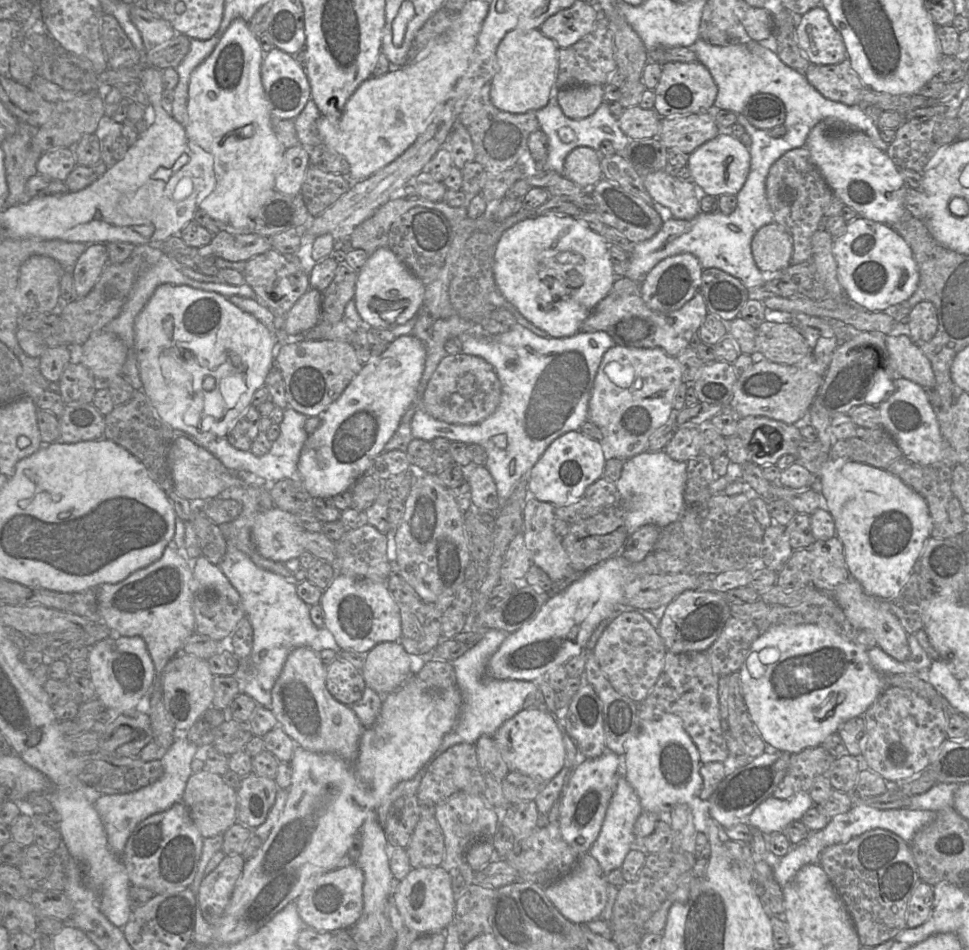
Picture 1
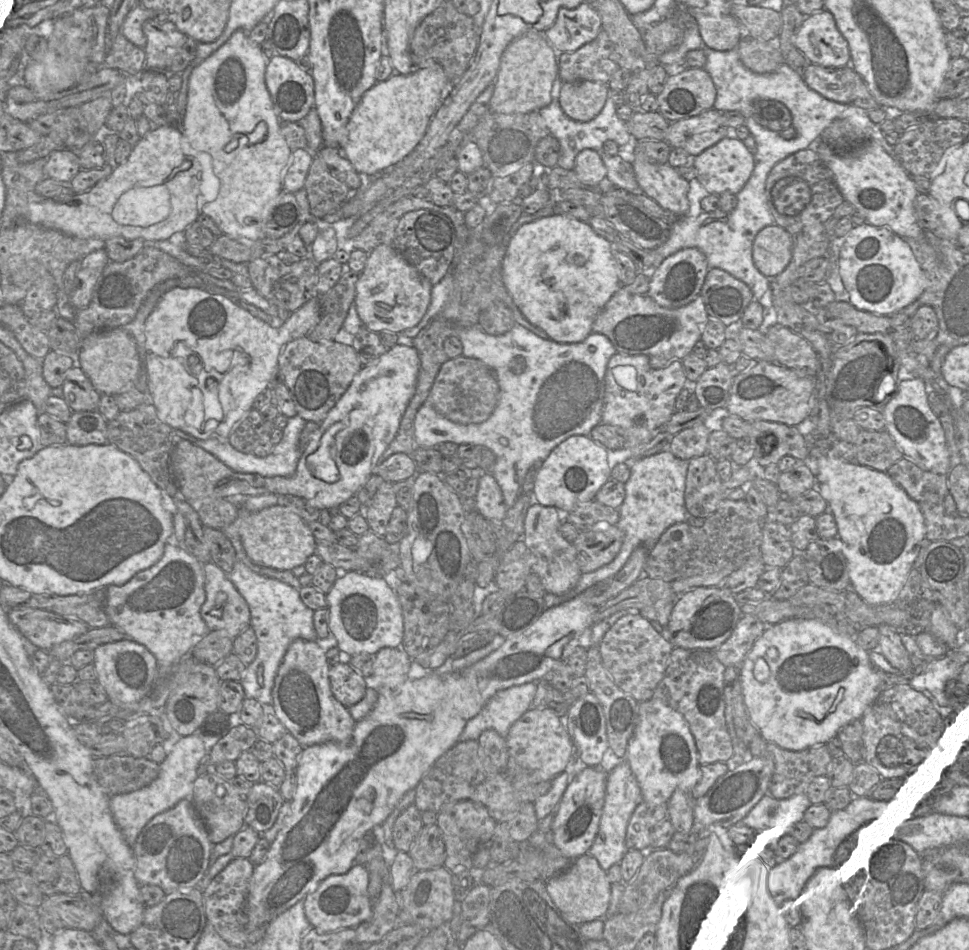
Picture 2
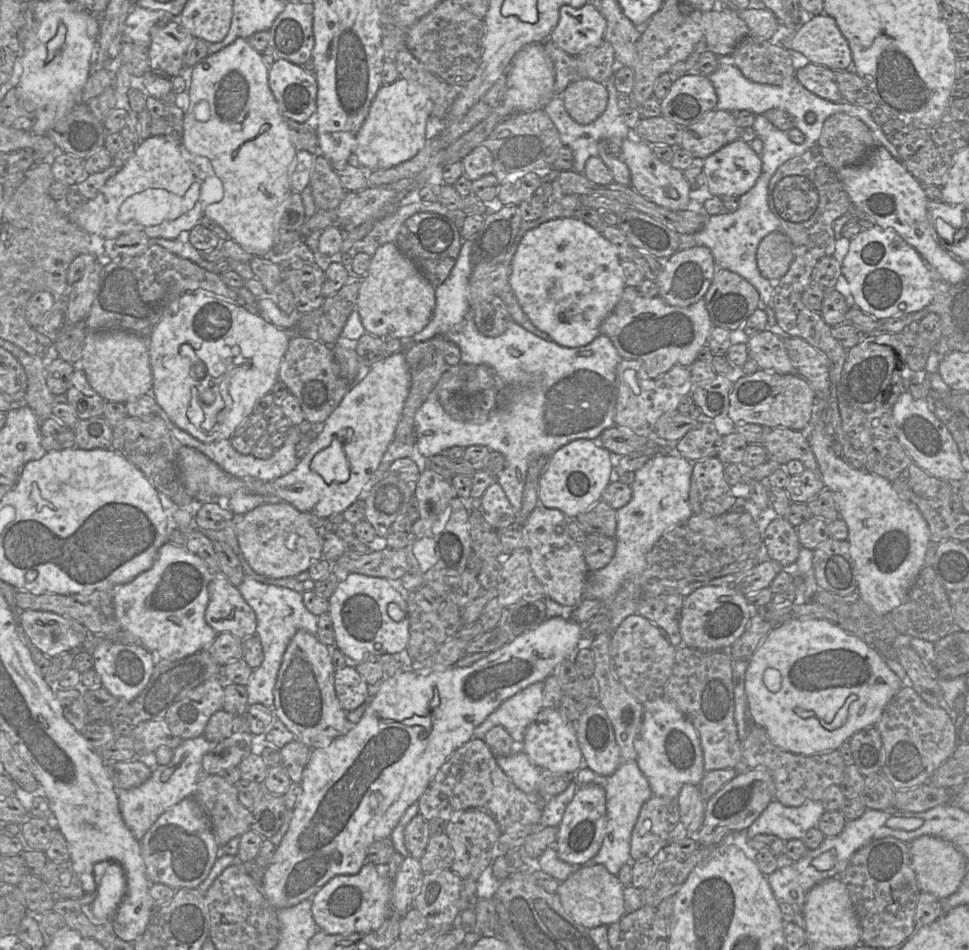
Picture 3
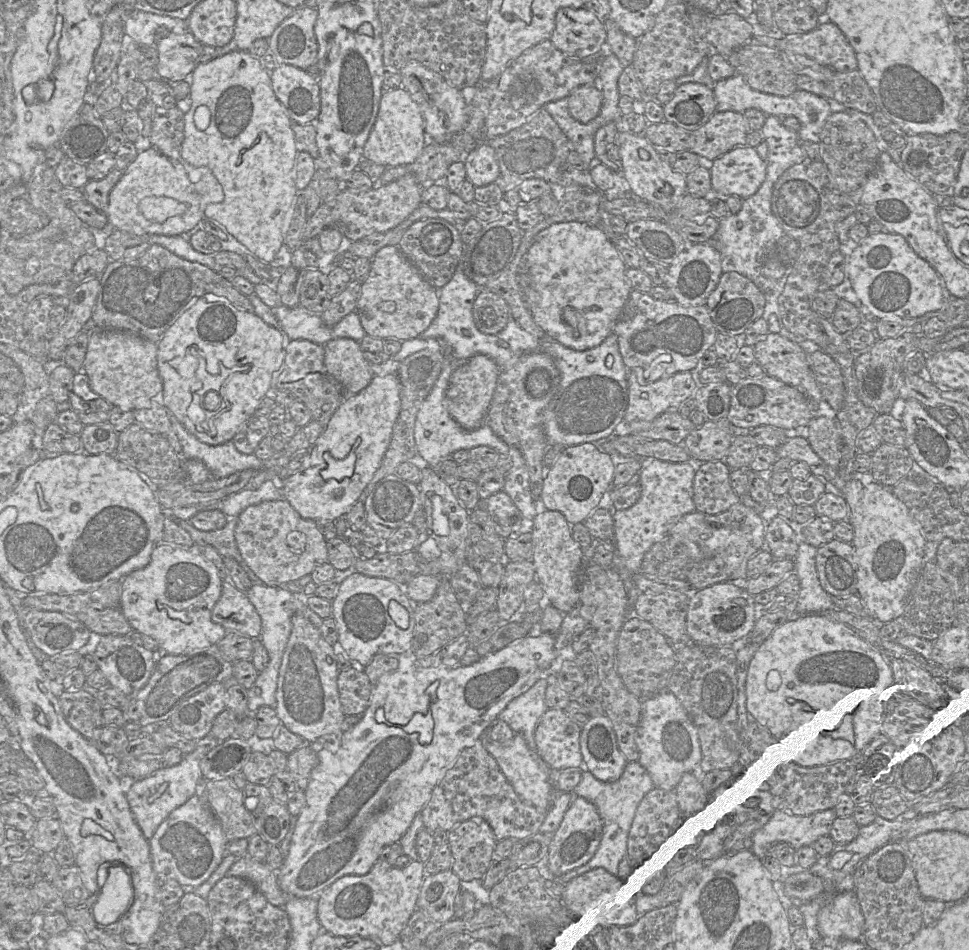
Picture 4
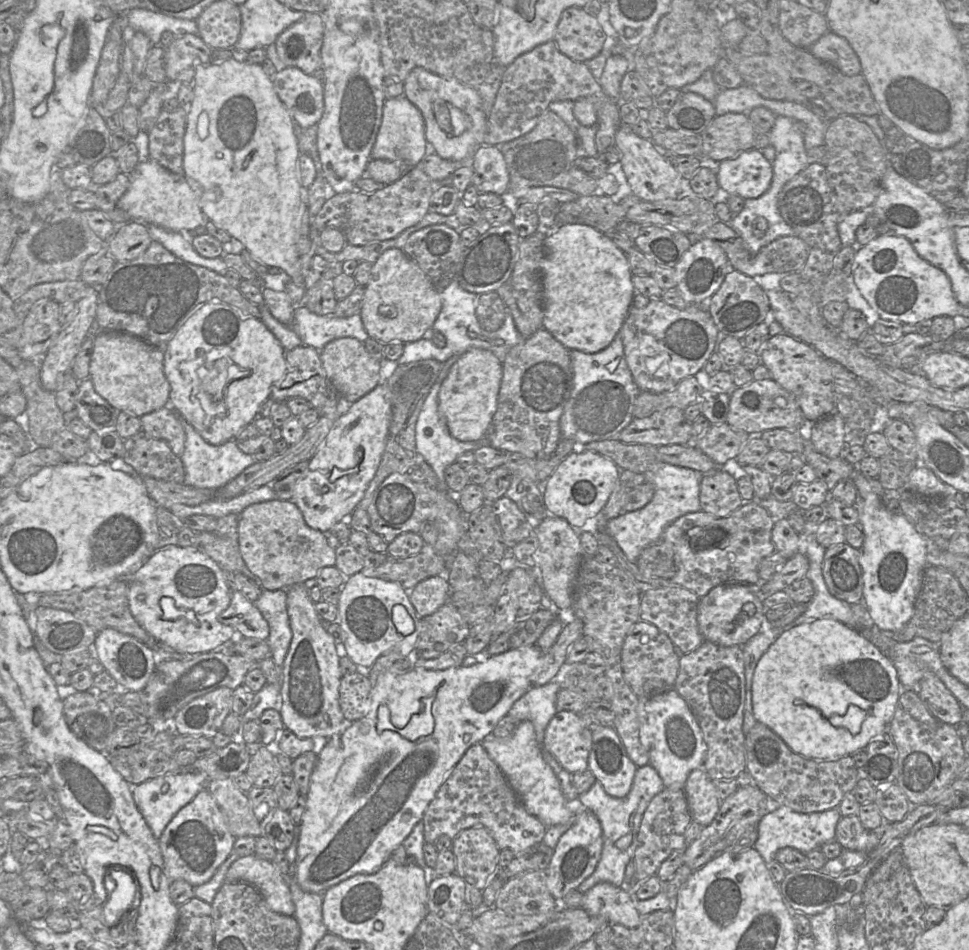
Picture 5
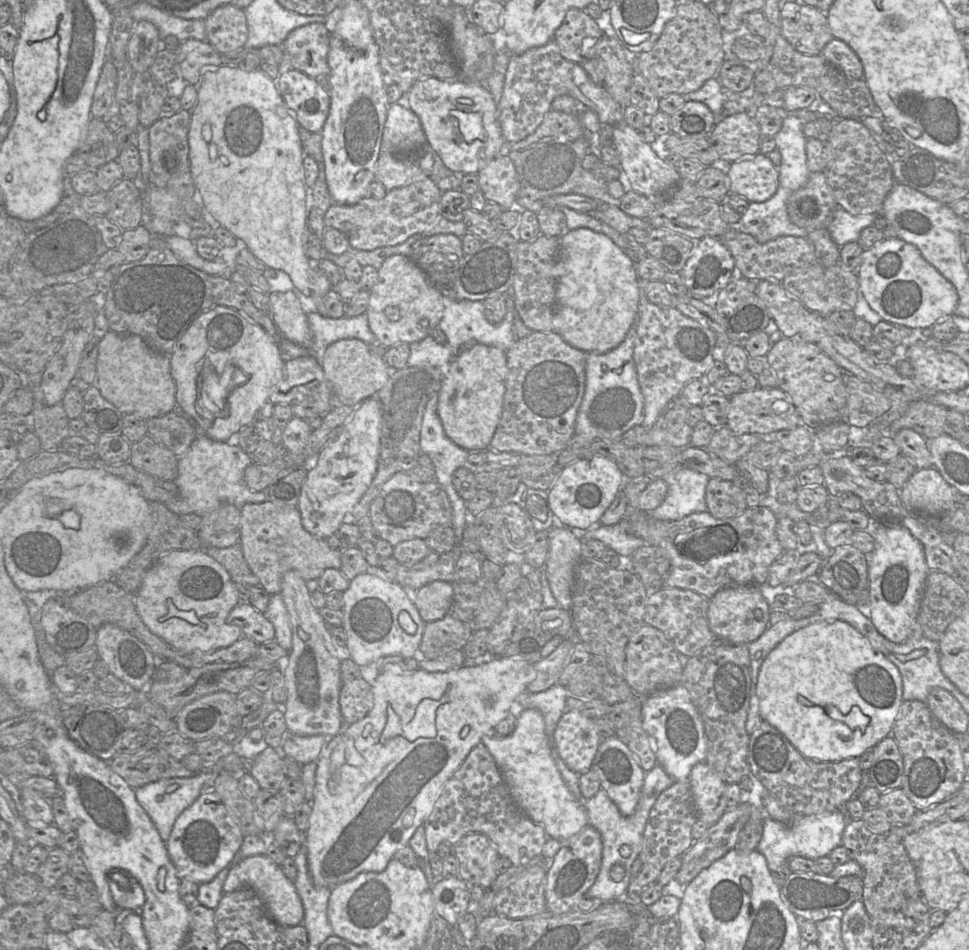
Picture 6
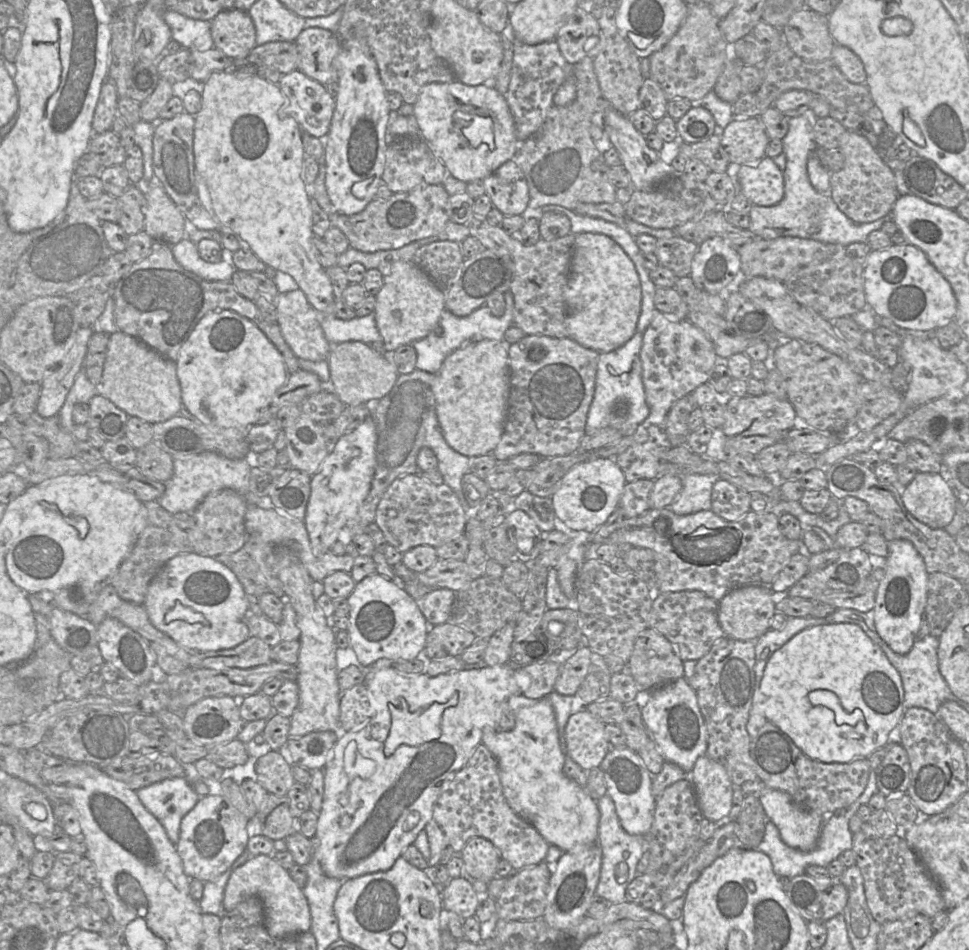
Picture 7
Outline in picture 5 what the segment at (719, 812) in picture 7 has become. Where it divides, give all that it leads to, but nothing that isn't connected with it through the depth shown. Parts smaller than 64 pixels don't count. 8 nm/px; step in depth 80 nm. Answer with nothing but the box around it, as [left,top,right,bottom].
[684,768,721,827]

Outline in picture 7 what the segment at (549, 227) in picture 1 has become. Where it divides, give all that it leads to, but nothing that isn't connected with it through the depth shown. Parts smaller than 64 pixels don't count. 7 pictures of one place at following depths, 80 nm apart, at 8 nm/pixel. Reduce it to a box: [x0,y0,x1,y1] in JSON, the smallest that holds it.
[563,232,642,353]

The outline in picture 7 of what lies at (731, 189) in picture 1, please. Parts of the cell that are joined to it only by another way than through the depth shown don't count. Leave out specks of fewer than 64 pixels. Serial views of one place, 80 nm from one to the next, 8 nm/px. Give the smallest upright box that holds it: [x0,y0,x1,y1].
[738,156,784,207]

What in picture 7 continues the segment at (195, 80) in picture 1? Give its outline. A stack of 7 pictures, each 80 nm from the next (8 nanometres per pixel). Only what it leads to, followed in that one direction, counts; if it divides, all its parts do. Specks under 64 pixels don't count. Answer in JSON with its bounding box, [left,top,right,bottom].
[195,70,335,315]

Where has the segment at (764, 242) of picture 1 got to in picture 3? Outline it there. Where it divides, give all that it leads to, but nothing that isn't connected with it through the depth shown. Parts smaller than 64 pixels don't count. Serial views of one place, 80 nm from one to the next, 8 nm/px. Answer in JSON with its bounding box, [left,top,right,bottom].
[756,231,793,280]

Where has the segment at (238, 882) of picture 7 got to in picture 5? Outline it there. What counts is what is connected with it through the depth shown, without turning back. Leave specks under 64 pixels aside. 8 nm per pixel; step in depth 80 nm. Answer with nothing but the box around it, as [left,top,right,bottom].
[225,854,295,915]

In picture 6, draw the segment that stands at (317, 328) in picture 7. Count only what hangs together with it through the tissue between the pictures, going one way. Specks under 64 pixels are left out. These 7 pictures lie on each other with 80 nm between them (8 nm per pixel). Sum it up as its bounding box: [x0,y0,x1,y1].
[269,291,313,348]

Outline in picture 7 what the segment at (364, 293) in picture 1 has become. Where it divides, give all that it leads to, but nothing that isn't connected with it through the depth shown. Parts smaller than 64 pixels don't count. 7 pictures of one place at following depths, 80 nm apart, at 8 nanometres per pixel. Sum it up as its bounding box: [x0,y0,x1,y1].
[375,261,446,351]

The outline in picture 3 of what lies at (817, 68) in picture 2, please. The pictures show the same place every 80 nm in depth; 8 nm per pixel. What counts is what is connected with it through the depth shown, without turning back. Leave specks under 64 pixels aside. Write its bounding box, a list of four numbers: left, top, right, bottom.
[795,54,843,102]

